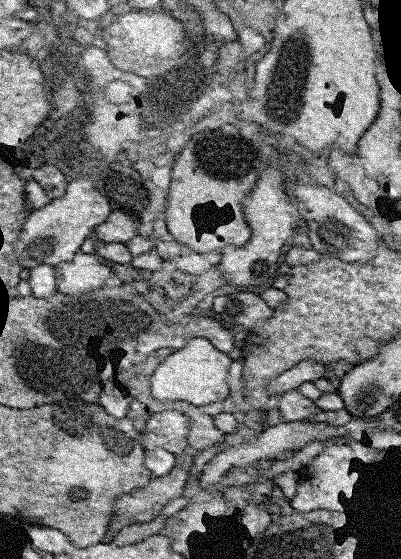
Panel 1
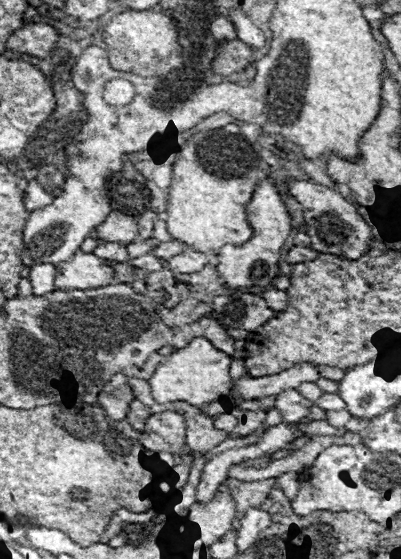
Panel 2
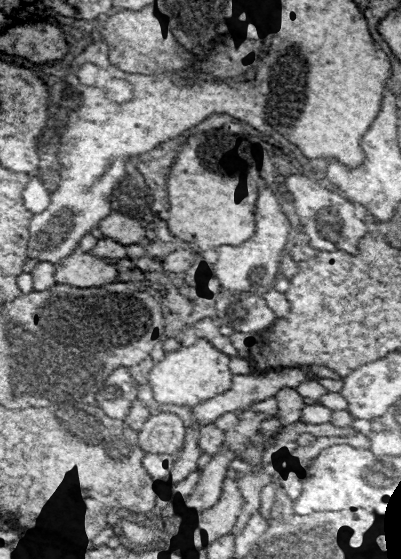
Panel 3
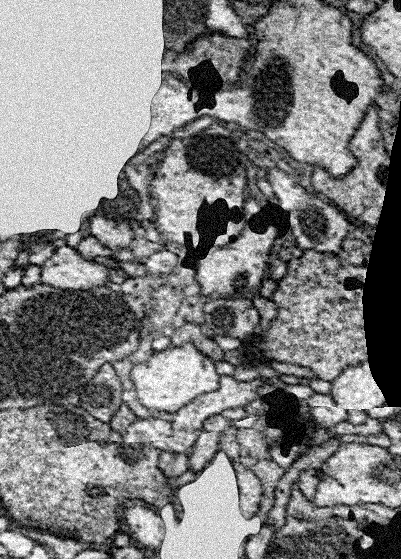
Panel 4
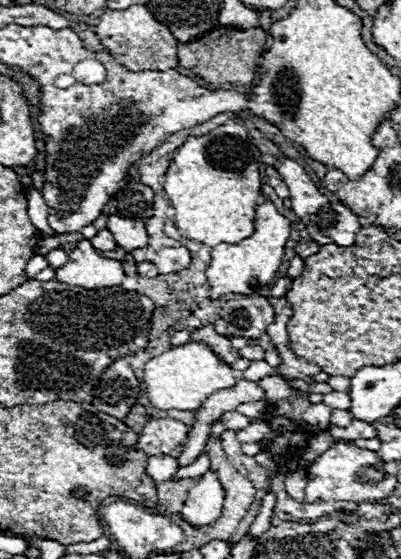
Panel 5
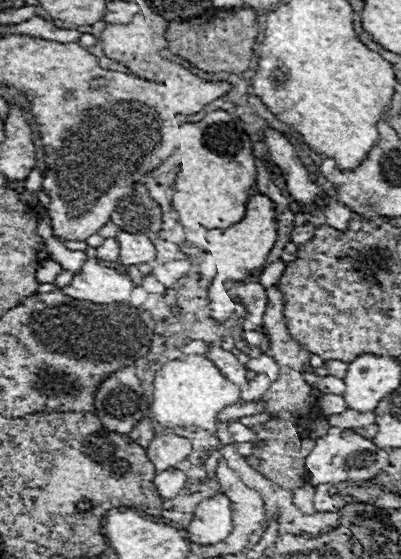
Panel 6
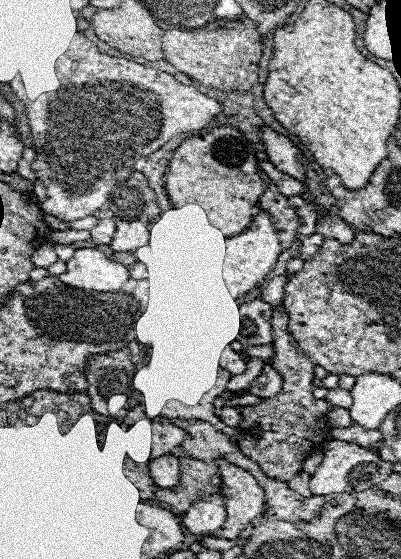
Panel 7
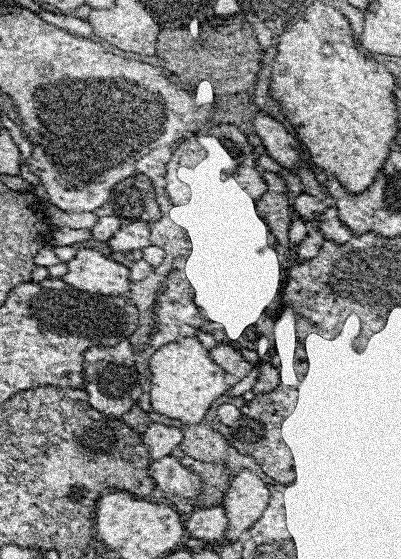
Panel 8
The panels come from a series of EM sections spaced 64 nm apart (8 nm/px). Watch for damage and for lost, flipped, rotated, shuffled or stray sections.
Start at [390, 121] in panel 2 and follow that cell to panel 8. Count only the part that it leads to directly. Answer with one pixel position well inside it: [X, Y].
[389, 208]

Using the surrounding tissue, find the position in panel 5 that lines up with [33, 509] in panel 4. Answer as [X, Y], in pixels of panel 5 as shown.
[19, 511]

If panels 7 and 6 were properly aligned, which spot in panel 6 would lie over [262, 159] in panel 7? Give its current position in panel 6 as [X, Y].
[256, 145]

